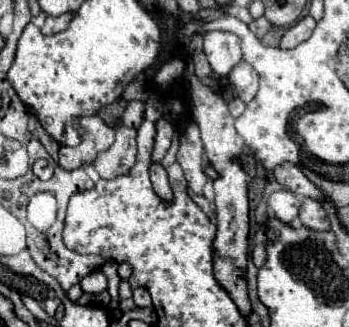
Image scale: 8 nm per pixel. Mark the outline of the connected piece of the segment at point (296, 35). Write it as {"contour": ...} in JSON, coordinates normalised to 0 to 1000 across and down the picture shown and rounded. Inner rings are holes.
{"contour":[[[874,49],[874,55],[862,55],[857,67],[845,67],[845,73],[811,104],[799,141],[805,141],[805,147],[845,147],[851,135],[874,128],[874,122],[891,110],[897,86],[903,86],[903,61],[897,61],[897,49]]]}

